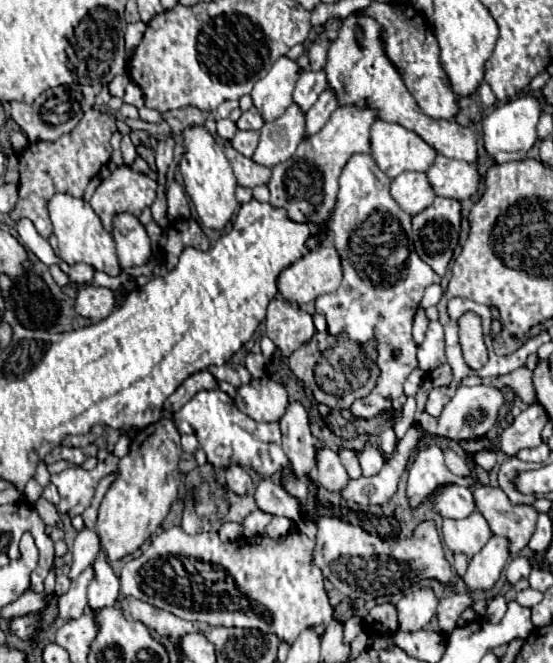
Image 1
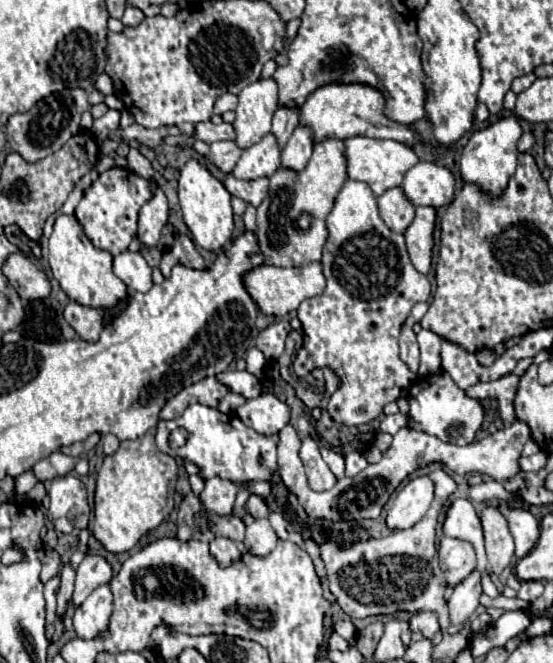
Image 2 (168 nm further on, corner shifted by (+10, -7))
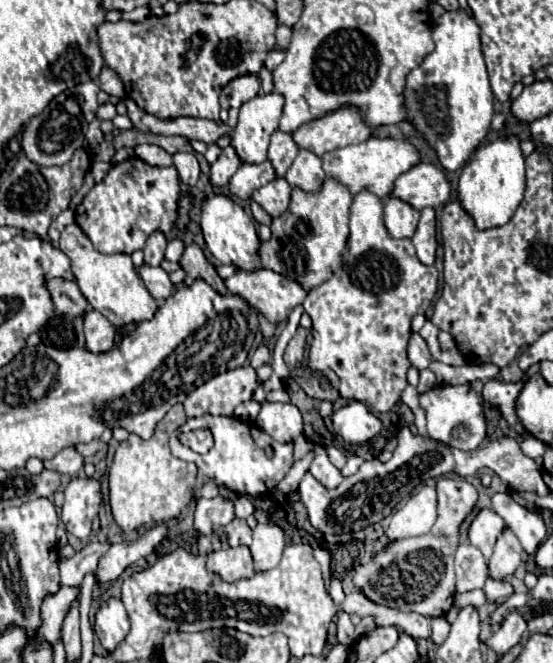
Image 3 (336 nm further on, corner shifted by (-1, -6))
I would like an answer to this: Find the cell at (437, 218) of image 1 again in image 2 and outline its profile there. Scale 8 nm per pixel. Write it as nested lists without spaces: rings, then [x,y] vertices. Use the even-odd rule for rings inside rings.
[[[419,206],[411,226],[405,230],[407,252],[417,272],[427,274],[431,268],[431,248],[433,248],[433,228],[435,228],[435,210],[429,206]]]

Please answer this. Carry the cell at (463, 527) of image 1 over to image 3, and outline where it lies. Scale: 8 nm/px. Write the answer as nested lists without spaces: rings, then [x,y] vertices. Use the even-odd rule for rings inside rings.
[[[458,545],[454,555],[456,565],[456,593],[468,593],[484,587],[488,579],[488,565],[480,549],[472,545]]]

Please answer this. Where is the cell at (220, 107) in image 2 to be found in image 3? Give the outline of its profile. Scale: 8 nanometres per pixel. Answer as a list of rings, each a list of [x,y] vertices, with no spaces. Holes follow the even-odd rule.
[[[246,75],[246,77],[238,77],[234,81],[230,81],[220,95],[220,107],[222,109],[232,109],[232,107],[240,107],[246,101],[250,101],[252,97],[256,97],[260,89],[260,79],[258,75]]]

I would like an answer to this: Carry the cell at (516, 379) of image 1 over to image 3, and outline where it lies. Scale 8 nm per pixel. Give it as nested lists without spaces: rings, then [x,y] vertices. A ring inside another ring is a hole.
[[[492,379],[492,381],[486,381],[484,383],[484,391],[482,391],[482,397],[500,407],[500,413],[502,417],[522,435],[524,433],[524,425],[520,423],[520,419],[516,417],[516,399],[520,395],[524,387],[524,381],[516,381],[516,383],[504,383],[504,381],[498,381],[498,379]]]

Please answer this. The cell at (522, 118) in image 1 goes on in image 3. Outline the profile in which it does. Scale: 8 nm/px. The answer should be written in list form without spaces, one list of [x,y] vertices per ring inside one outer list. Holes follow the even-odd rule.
[[[516,135],[498,137],[474,151],[472,159],[462,169],[458,195],[464,211],[474,217],[478,229],[500,227],[514,215],[524,197],[524,177],[524,155],[520,149],[520,139]]]

